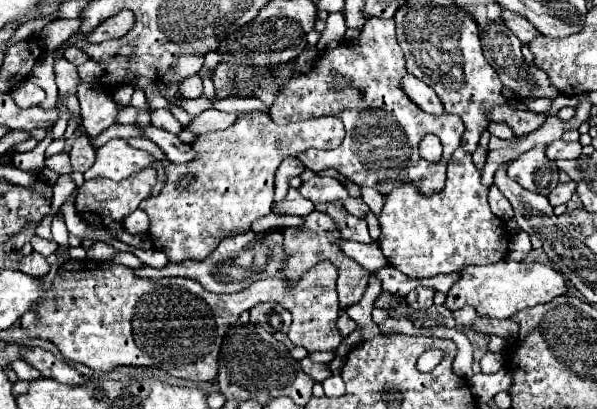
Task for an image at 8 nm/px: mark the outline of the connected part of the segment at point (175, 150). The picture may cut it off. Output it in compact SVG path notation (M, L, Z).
M145 126L143 130L145 130L145 136L147 136L149 140L153 140L153 142L167 154L167 158L169 158L171 162L183 164L183 162L193 160L193 156L195 156L193 146L181 142L175 134L169 134L169 132L165 132L165 130L161 130L161 128L155 128L155 126Z

